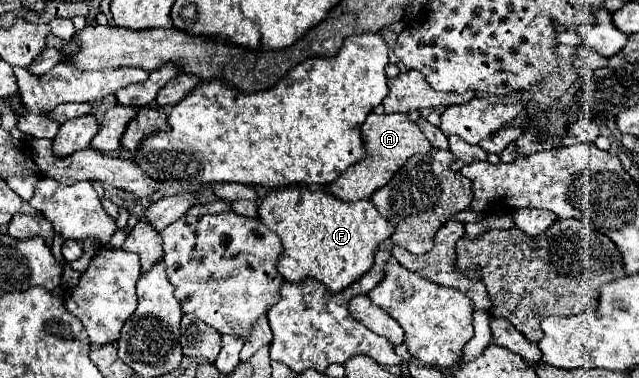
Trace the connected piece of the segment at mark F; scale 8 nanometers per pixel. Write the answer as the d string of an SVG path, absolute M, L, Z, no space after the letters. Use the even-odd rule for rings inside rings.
M309 186L271 190L259 204L259 220L283 242L285 252L279 258L279 274L293 284L307 278L319 280L331 294L345 290L369 272L377 246L393 234L393 224L379 216L369 200L343 202Z

